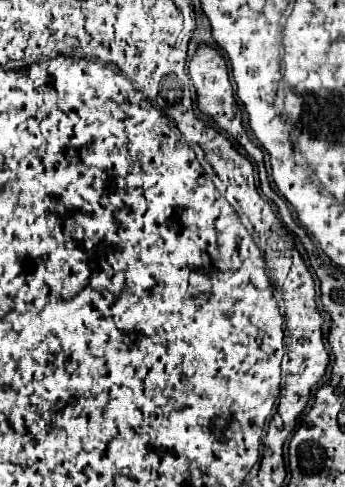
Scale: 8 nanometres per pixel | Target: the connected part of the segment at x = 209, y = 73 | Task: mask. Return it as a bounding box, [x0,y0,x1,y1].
[188,44,304,234]

